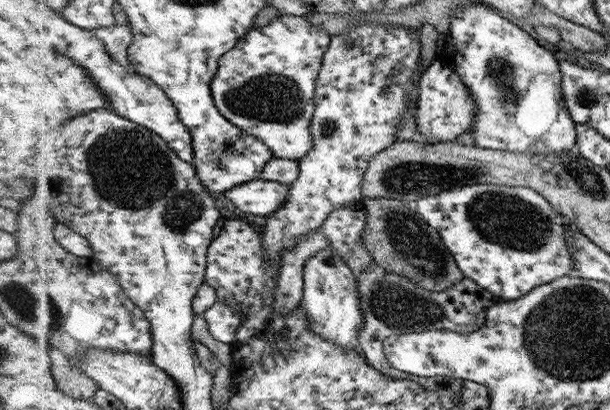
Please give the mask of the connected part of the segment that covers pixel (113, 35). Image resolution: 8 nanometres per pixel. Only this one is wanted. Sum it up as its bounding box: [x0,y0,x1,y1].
[93,24,134,68]

